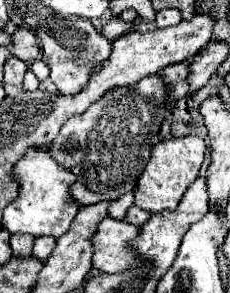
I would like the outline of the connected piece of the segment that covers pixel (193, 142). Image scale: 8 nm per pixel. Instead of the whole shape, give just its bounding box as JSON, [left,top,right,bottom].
[134,136,206,214]

